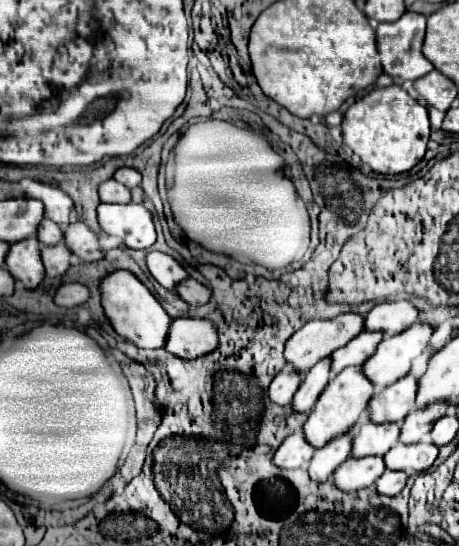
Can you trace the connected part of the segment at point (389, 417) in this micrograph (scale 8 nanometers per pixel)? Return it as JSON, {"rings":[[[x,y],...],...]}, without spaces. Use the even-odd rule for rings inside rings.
{"rings":[[[406,375],[370,399],[368,413],[374,423],[402,421],[412,409],[418,395],[418,377]]]}

